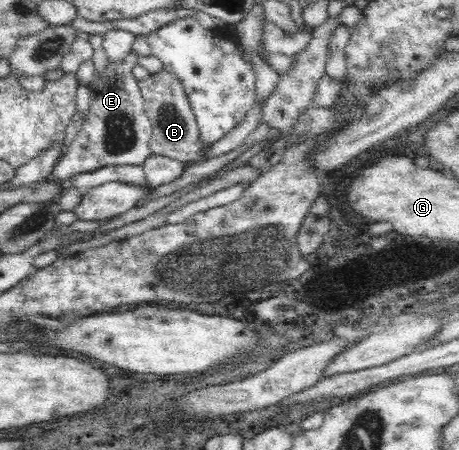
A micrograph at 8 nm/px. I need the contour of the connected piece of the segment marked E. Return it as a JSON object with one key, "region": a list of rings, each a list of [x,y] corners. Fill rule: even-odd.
{"region":[[[135,50],[124,58],[124,61],[110,61],[107,69],[94,81],[88,84],[90,90],[90,109],[85,122],[74,142],[47,176],[48,180],[63,180],[77,172],[97,170],[97,167],[116,165],[143,165],[152,154],[150,137],[152,125],[146,113],[139,81],[133,77]]]}

